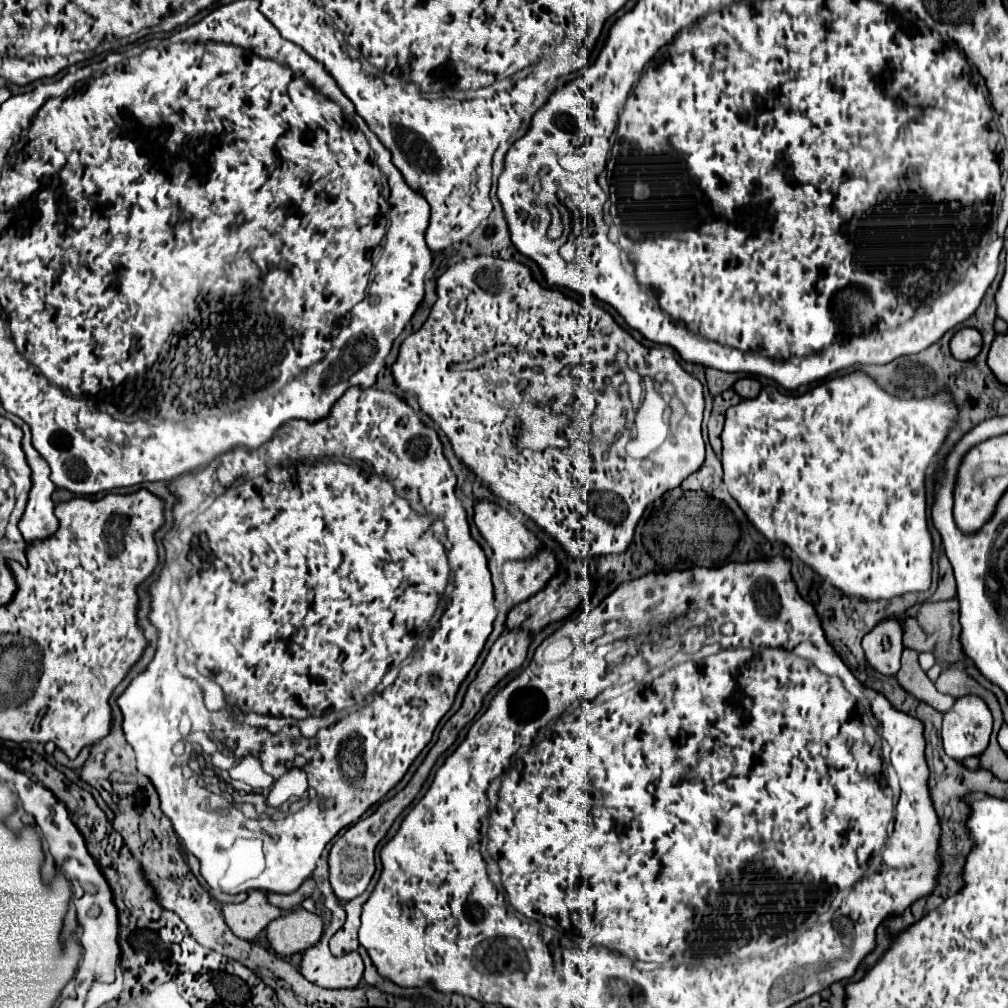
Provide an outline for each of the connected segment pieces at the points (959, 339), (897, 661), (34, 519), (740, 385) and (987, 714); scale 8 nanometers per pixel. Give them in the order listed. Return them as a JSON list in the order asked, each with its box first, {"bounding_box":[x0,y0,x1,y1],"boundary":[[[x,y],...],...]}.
[{"bounding_box":[951,328,983,360],"boundary":[[[961,328],[951,338],[951,354],[957,360],[973,360],[983,348],[983,336],[975,328]]]},{"bounding_box":[863,620,903,676],"boundary":[[[885,620],[873,628],[863,640],[863,650],[869,666],[883,676],[895,676],[901,668],[903,628],[897,620]]]},{"bounding_box":[11,416,59,542],"boundary":[[[13,416],[11,420],[25,434],[21,444],[23,444],[23,452],[27,456],[27,462],[29,462],[29,466],[33,470],[33,474],[31,474],[33,486],[29,490],[29,500],[27,500],[25,514],[23,514],[23,518],[19,522],[19,530],[21,530],[23,538],[29,542],[29,540],[35,540],[35,538],[51,536],[59,526],[59,520],[53,514],[55,504],[51,500],[51,492],[55,490],[55,484],[49,478],[49,466],[45,464],[45,460],[39,456],[39,452],[31,444],[29,426],[19,416]]]},{"bounding_box":[733,378,761,398],"boundary":[[[741,378],[733,384],[733,390],[741,396],[741,398],[755,398],[761,392],[761,384],[755,378]]]},{"bounding_box":[943,696,993,758],"boundary":[[[963,696],[943,716],[943,748],[955,758],[979,756],[987,748],[993,716],[979,696]]]}]

